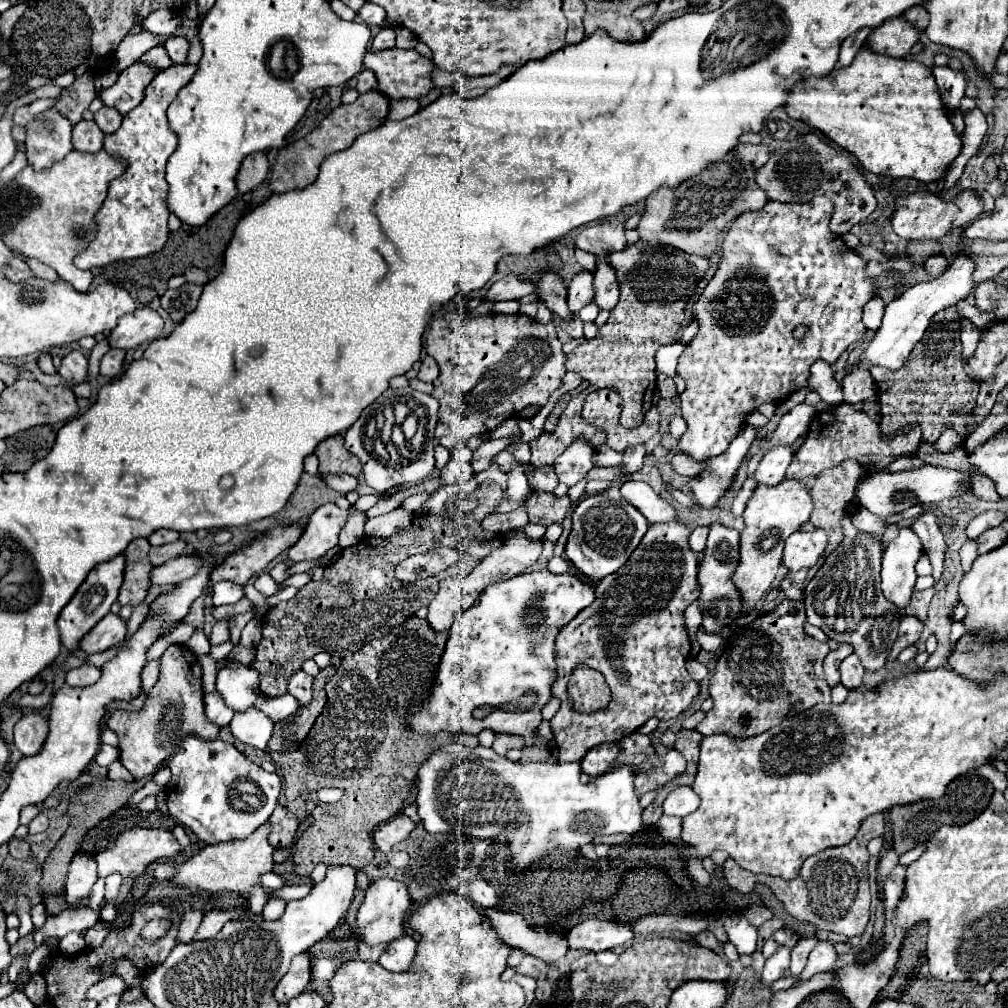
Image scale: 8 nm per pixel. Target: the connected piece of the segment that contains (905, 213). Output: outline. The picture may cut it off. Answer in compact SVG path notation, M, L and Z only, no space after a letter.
M967 190L961 196L957 196L955 200L947 202L941 200L929 192L915 192L909 196L901 196L893 202L893 216L891 216L891 226L895 230L897 236L907 238L907 240L933 240L933 238L943 238L945 234L949 234L955 228L963 228L969 222L973 222L979 214L983 212L983 202L981 198Z

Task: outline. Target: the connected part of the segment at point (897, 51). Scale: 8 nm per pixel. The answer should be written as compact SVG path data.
M903 16L897 18L889 18L885 20L879 28L875 28L869 38L869 50L877 52L877 54L885 54L885 56L893 56L893 58L905 58L911 50L911 46L919 40L921 32L917 32L917 28L913 28L913 24L909 24Z

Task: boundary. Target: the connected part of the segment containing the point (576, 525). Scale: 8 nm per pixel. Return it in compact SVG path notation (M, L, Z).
M613 486L605 492L589 496L581 500L573 514L573 532L569 536L565 556L575 564L575 568L591 580L601 580L613 572L617 572L639 546L645 536L649 522L633 508L621 500L619 488Z

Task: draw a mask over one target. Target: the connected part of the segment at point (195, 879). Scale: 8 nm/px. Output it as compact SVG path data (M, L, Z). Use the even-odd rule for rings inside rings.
M269 822L259 826L247 840L229 840L215 846L205 846L197 856L177 866L177 874L171 882L191 888L193 892L237 892L241 896L249 896L253 886L261 886L261 874L273 870L273 848L269 844Z

